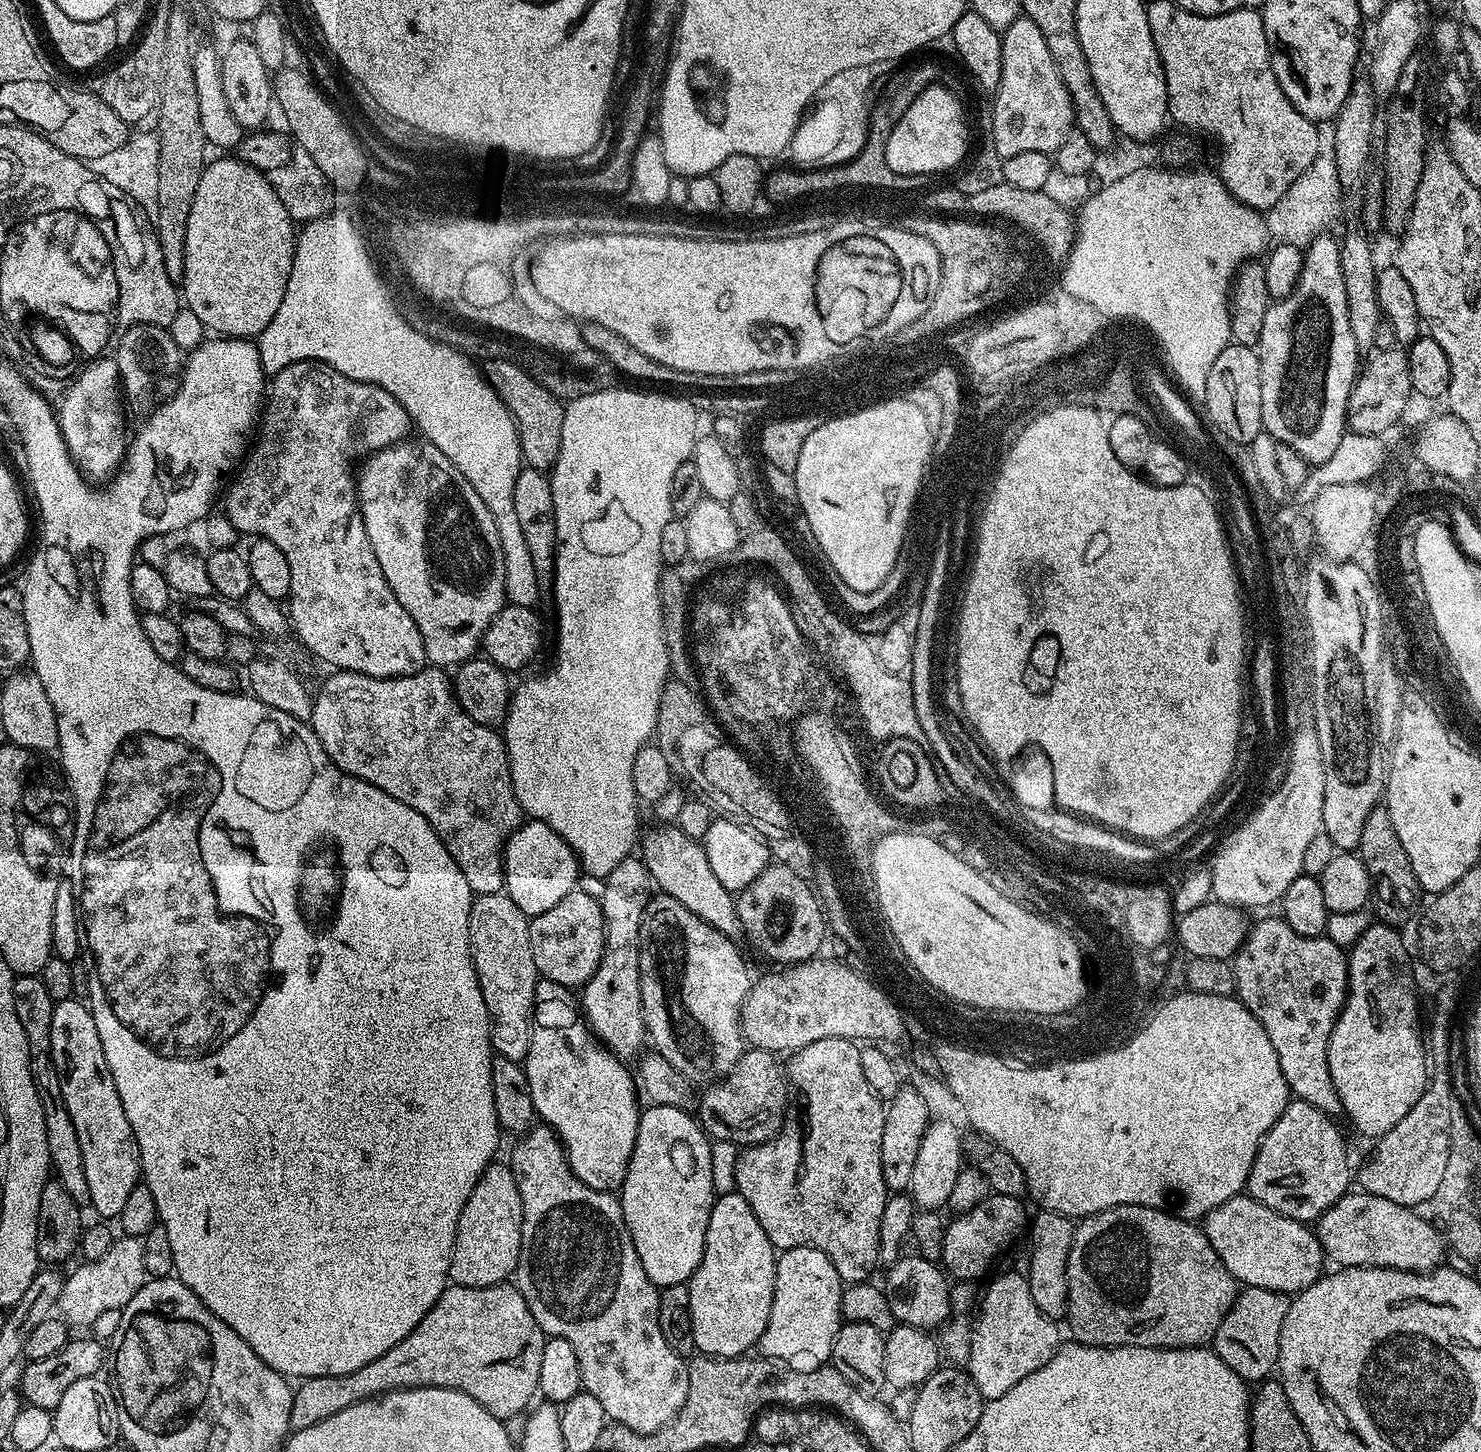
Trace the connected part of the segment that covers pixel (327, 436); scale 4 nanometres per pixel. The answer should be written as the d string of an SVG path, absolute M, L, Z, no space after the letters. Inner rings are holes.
M316 360L294 362L271 377L270 387L266 392L266 407L258 424L258 435L239 469L240 477L233 482L228 497L226 497L227 492L223 497L223 500L225 499L223 515L228 517L228 521L235 526L237 533L249 532L249 537L274 542L274 546L278 546L278 550L286 554L286 563L290 566L290 594L286 601L286 608L289 608L287 611L290 613L290 628L294 636L297 636L318 659L333 664L331 666L333 669L366 674L379 680L391 676L412 676L415 672L421 672L428 664L428 655L426 646L422 642L422 634L418 634L418 626L414 626L414 618L410 618L410 614L402 610L402 602L394 598L394 590L390 590L390 582L386 582L386 574L382 574L382 566L378 566L378 558L374 558L370 538L366 538L366 526L362 522L360 513L360 497L356 490L357 477L354 475L354 468L352 472L352 460L359 461L373 452L389 448L391 444L399 444L409 435L412 427L413 422L404 407L392 394L382 390L382 386L351 380L329 364L319 364Z

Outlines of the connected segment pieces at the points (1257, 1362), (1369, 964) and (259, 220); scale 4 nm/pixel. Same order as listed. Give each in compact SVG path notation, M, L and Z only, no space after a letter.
M1245 1287L1230 1306L1222 1326L1212 1337L1211 1347L1245 1382L1263 1382L1277 1371L1280 1358L1280 1331L1290 1300L1283 1292Z
M1372 922L1369 923L1368 929L1366 930L1366 934L1362 934L1362 938L1358 938L1358 942L1352 945L1350 951L1347 953L1348 957L1348 997L1344 999L1344 1009L1340 1012L1339 1018L1336 1020L1336 1025L1334 1026L1334 1030L1330 1034L1330 1038L1328 1039L1328 1065L1330 1066L1330 1078L1334 1082L1334 1090L1338 1090L1338 1098L1342 1102L1342 1106L1344 1107L1343 1115L1345 1117L1349 1116L1352 1119L1352 1124L1357 1128L1358 1131L1361 1132L1364 1136L1373 1136L1373 1138L1379 1138L1387 1134L1392 1126L1397 1125L1399 1121L1403 1117L1405 1117L1406 1113L1413 1109L1414 1104L1418 1102L1418 1098L1422 1098L1423 1092L1427 1088L1428 1078L1426 1074L1426 1058L1424 1057L1424 1046L1425 1046L1425 1037L1422 1035L1422 1024L1420 1028L1420 1012L1416 1009L1416 980L1412 977L1412 964L1408 961L1408 948L1404 945L1404 940L1399 936L1400 933L1397 931L1395 927L1392 927L1388 924L1384 924L1381 922Z
M239 158L205 163L186 222L183 303L201 319L209 333L224 338L259 337L270 326L274 314L278 314L278 306L282 306L297 235L297 225L265 173Z

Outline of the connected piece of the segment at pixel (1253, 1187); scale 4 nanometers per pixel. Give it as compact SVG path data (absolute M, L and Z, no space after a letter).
M1289 1099L1286 1110L1270 1126L1270 1130L1262 1138L1258 1146L1258 1154L1252 1163L1246 1185L1247 1195L1253 1196L1262 1206L1270 1206L1278 1214L1286 1218L1294 1218L1305 1222L1315 1222L1338 1198L1349 1191L1348 1184L1348 1148L1344 1145L1344 1136L1340 1133L1337 1121L1326 1115L1322 1110L1310 1106L1310 1102Z

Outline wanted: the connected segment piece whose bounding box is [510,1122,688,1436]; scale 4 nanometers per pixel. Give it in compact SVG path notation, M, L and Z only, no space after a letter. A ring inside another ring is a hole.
M540 1122L519 1137L520 1140L512 1148L512 1160L510 1167L518 1194L522 1194L522 1250L518 1258L518 1266L514 1273L514 1283L526 1298L526 1306L530 1306L530 1314L534 1314L534 1322L538 1322L540 1329L544 1331L545 1337L557 1336L570 1346L574 1346L574 1354L578 1357L578 1370L580 1371L580 1382L583 1391L594 1394L598 1398L598 1403L602 1405L602 1410L606 1410L609 1421L620 1424L622 1427L636 1431L640 1435L650 1435L659 1431L660 1428L667 1428L668 1424L679 1414L686 1402L688 1393L688 1364L685 1357L672 1352L670 1346L666 1346L666 1338L662 1338L662 1326L658 1326L658 1298L660 1293L657 1285L652 1283L652 1279L642 1270L642 1262L638 1258L638 1250L634 1250L634 1242L628 1233L628 1227L624 1221L624 1215L620 1209L620 1201L613 1193L599 1192L586 1182L582 1182L572 1173L572 1168L568 1164L568 1156L564 1152L564 1145L560 1143L559 1136Z

